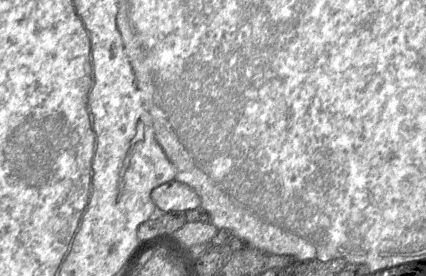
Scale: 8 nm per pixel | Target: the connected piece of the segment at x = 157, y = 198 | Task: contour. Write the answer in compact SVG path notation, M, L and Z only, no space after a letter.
M172 180L163 183L151 191L151 199L157 212L185 212L200 208L200 198L189 186Z

